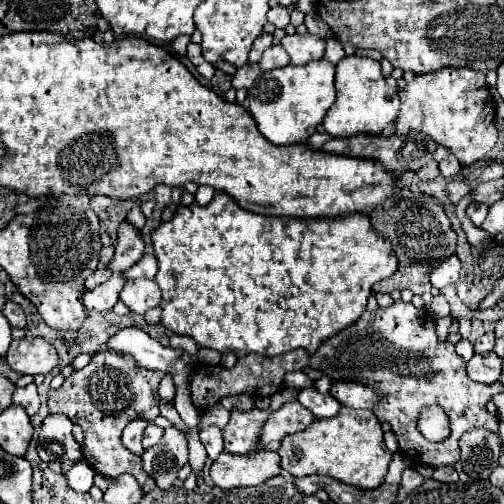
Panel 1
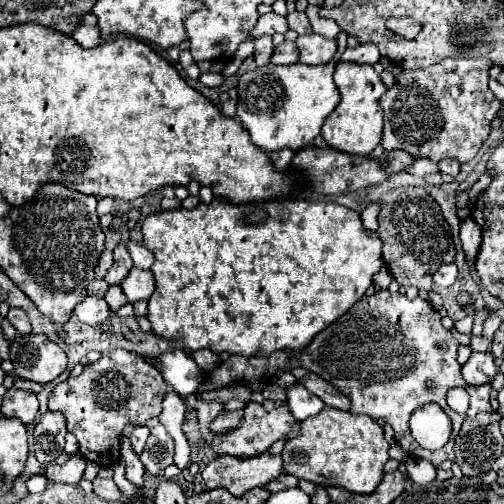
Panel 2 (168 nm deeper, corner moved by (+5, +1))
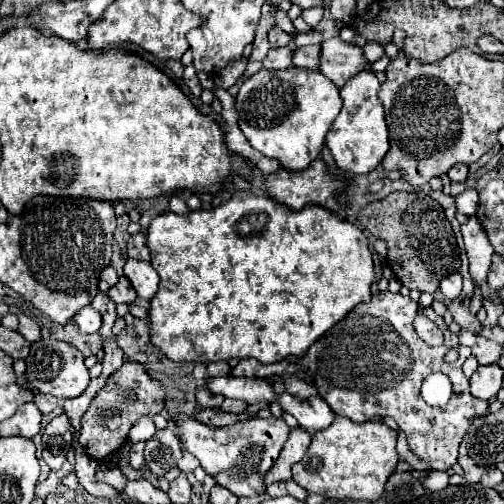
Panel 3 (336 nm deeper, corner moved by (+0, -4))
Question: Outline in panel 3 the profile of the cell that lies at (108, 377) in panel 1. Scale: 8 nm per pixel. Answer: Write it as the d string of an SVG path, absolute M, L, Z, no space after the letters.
M123 363L123 367L113 373L109 379L109 383L99 391L99 395L93 399L91 407L87 409L87 413L81 419L81 435L79 435L79 443L81 447L97 461L109 457L111 453L115 453L127 439L129 429L137 423L139 417L149 415L155 417L165 405L163 405L163 389L159 385L159 381L151 379L143 365L139 363Z

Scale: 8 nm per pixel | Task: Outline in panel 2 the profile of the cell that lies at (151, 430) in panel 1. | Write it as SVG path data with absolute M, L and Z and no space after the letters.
M136 426L136 428L134 428L134 432L130 434L132 448L134 448L138 454L142 452L142 448L144 448L144 444L146 444L148 436L150 436L150 428L148 428L148 426Z

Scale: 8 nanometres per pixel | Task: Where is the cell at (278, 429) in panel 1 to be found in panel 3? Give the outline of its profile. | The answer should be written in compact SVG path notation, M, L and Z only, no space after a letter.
M183 413L175 415L173 421L177 425L177 435L183 441L185 451L189 451L193 457L199 459L201 467L207 471L207 475L215 479L217 485L229 489L237 497L255 497L265 493L267 487L263 483L263 477L277 461L291 431L289 425L277 417L271 419L253 417L253 419L237 421L229 427L201 425L199 421Z

